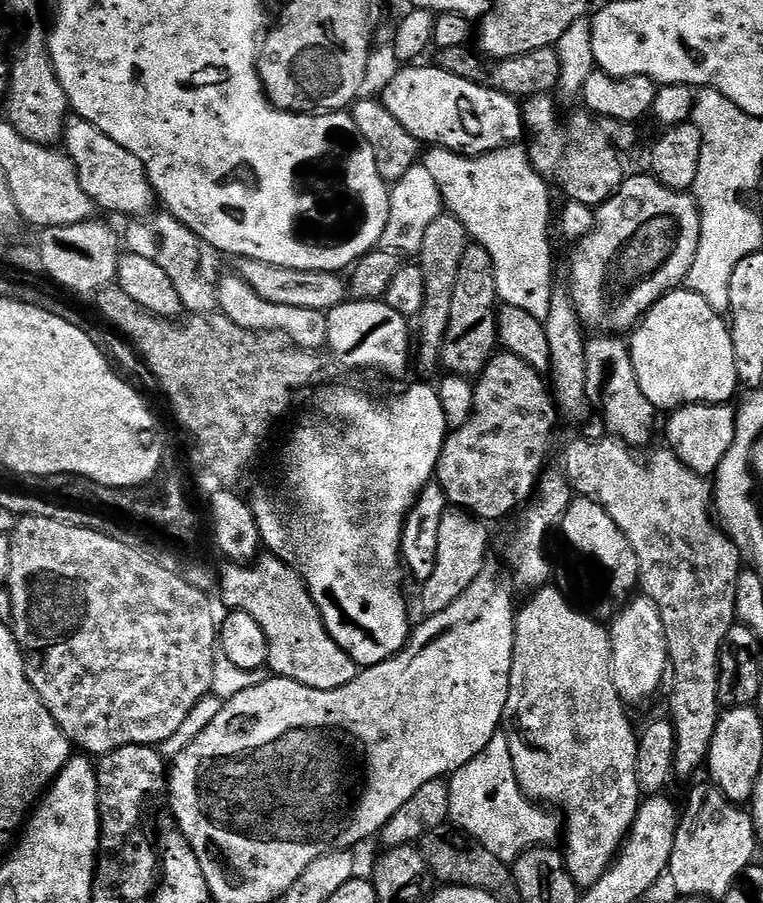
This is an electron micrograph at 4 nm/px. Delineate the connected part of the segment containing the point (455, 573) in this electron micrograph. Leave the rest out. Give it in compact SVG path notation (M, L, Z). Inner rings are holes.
M445 511L440 520L438 565L421 587L422 608L428 616L444 612L451 602L456 601L468 586L483 575L482 570L486 564L490 544L487 523L470 514L469 517L462 512L452 511Z

